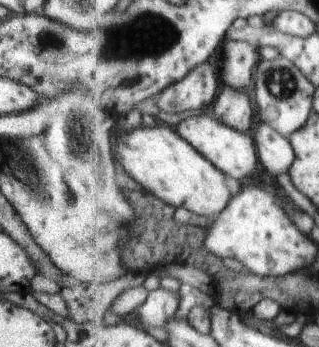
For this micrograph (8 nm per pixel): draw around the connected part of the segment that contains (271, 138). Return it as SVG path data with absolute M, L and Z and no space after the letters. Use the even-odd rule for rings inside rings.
M265 122L257 124L252 137L257 144L258 156L264 171L272 177L288 174L295 161L289 137L281 134L279 130L274 130L273 126L268 126Z

